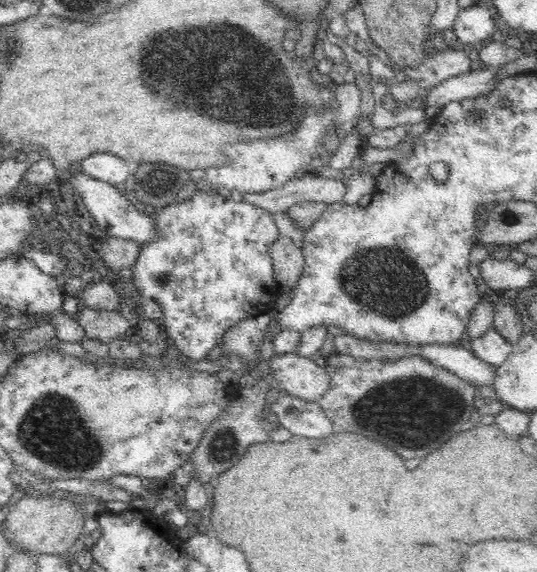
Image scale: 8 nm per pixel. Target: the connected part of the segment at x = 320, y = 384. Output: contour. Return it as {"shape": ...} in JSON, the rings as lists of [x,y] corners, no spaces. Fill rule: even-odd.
{"shape":[[[276,353],[269,360],[269,370],[277,380],[278,393],[289,394],[306,401],[319,401],[329,388],[326,368],[314,363],[314,358],[297,353]]]}

